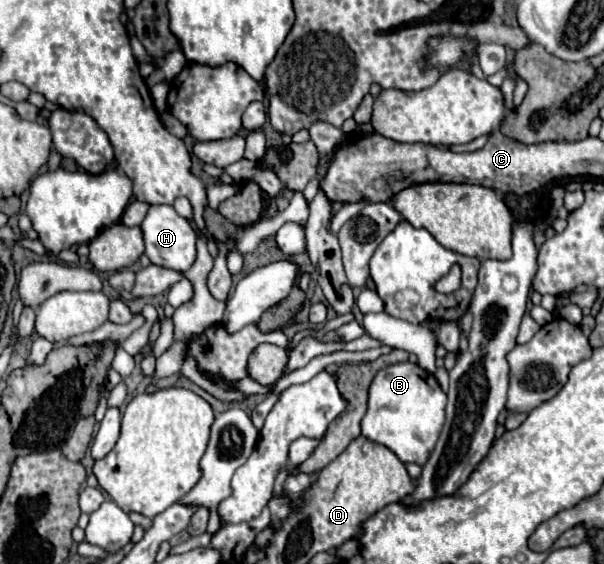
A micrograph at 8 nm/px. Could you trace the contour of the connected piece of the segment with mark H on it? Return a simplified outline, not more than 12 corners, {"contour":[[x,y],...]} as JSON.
{"contour":[[152,205],[142,221],[146,257],[186,273],[196,233],[172,205]]}

